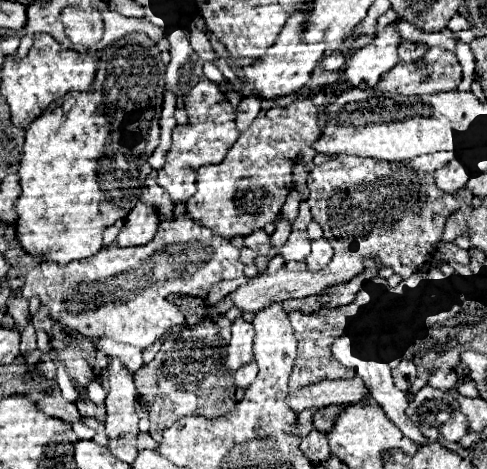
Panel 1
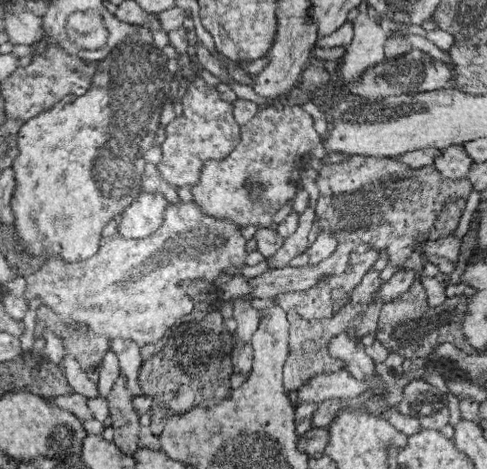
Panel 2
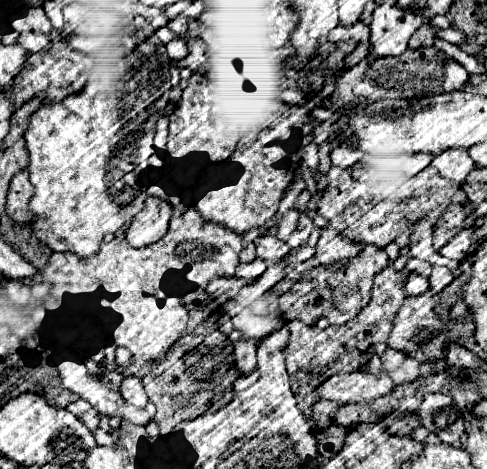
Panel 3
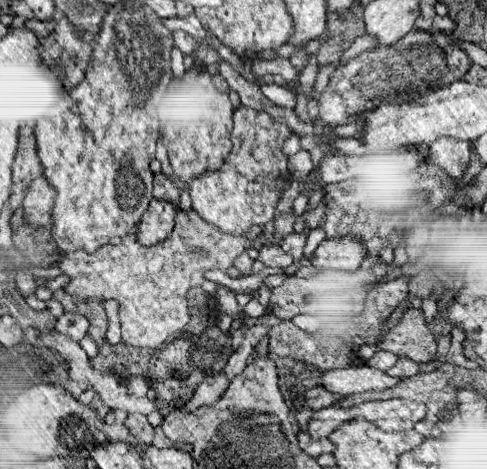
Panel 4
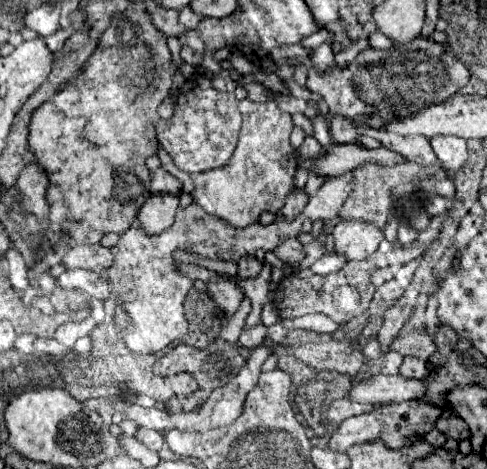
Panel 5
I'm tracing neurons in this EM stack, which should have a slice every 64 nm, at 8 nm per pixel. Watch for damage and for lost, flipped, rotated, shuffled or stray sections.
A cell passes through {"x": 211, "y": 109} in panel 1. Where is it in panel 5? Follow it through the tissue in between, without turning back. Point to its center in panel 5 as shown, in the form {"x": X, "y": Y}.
{"x": 201, "y": 135}

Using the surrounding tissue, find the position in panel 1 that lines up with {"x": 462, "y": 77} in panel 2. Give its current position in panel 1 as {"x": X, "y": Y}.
{"x": 477, "y": 78}

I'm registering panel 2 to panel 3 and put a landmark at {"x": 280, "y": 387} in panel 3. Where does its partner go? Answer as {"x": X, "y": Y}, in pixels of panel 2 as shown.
{"x": 274, "y": 385}

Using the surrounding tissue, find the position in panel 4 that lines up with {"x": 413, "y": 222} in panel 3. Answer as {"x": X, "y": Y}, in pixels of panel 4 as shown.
{"x": 410, "y": 233}

